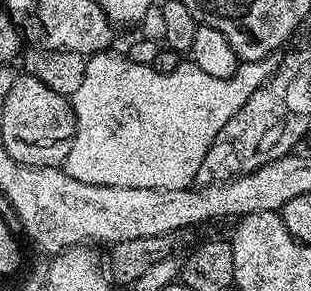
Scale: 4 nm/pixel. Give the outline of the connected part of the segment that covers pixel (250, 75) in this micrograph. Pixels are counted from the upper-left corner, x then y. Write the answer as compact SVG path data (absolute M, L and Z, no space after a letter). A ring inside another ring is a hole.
M115 50L97 52L93 56L88 56L87 65L85 66L85 79L81 81L81 87L77 90L77 94L73 94L69 98L71 109L75 112L75 137L73 138L73 146L67 155L65 171L73 178L77 178L77 182L89 182L91 184L91 178L97 178L97 186L160 188L161 190L192 187L197 170L201 166L205 154L209 154L209 146L213 146L213 138L217 138L221 126L225 126L225 122L229 122L229 118L233 118L233 114L237 114L237 110L241 110L241 106L245 106L245 102L249 102L249 98L253 93L273 75L272 65L269 65L270 63L267 60L248 60L240 63L239 69L235 71L231 79L214 80L206 76L196 64L190 62L184 62L180 68L175 68L172 72L158 72L158 67L139 65L126 55L118 56Z

